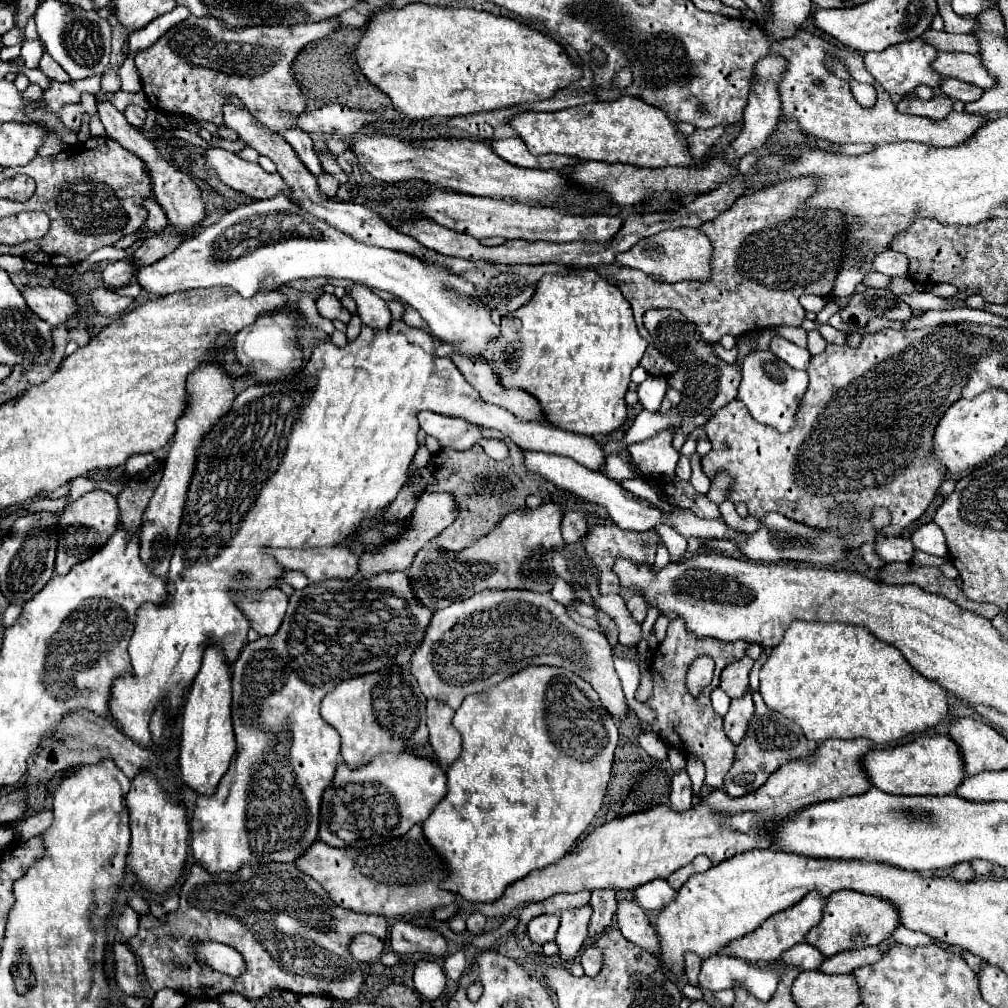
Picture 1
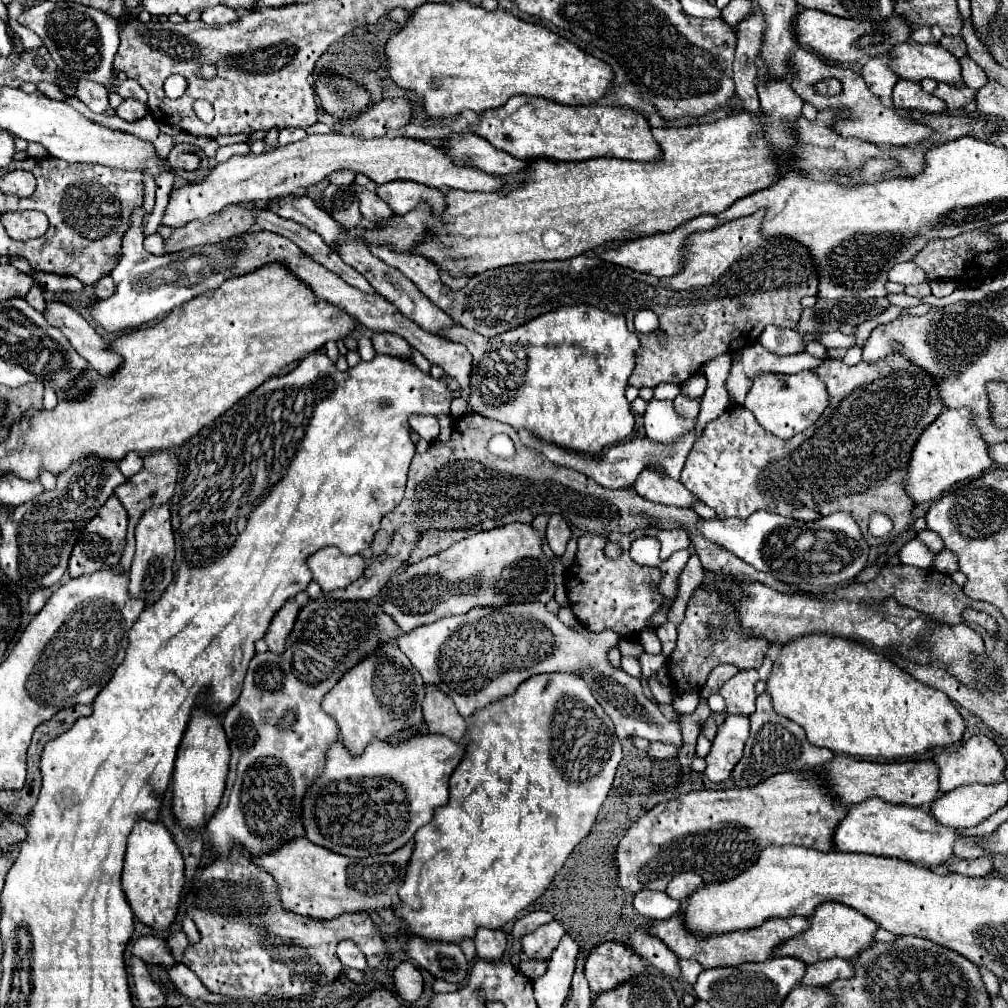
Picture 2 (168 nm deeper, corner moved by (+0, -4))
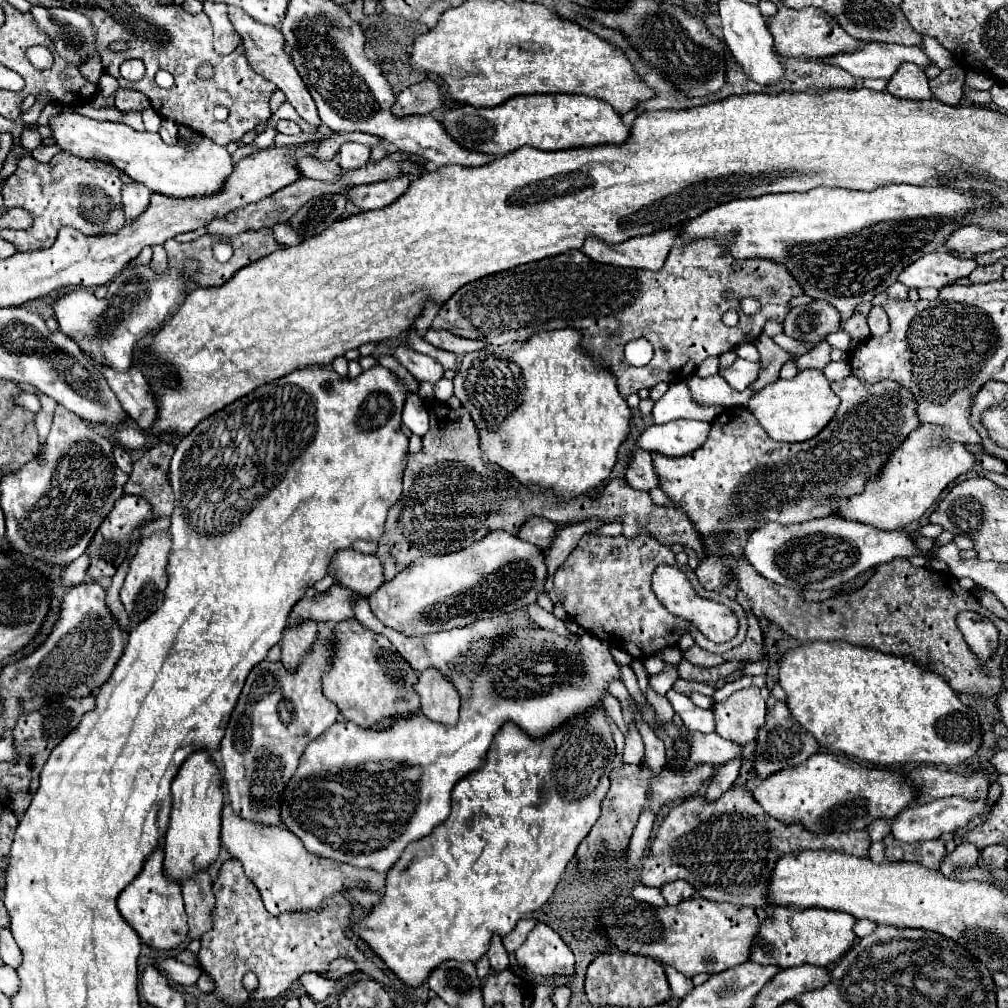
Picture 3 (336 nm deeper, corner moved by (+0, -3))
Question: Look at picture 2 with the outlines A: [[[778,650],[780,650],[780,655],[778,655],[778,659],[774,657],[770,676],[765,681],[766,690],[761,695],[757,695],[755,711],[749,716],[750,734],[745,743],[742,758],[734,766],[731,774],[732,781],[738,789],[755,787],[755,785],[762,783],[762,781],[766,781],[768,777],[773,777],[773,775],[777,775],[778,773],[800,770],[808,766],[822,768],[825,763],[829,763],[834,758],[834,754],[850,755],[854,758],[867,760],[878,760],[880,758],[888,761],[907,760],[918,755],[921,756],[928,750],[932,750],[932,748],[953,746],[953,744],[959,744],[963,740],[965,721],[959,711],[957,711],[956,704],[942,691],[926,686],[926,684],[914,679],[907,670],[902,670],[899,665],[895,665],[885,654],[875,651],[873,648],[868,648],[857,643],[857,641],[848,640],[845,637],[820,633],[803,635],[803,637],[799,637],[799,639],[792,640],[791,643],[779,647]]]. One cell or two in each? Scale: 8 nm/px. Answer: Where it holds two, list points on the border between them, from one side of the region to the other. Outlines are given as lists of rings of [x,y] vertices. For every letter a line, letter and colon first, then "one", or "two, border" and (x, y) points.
A: two, border (764, 692), (772, 707), (793, 720), (810, 742), (826, 746), (834, 753)

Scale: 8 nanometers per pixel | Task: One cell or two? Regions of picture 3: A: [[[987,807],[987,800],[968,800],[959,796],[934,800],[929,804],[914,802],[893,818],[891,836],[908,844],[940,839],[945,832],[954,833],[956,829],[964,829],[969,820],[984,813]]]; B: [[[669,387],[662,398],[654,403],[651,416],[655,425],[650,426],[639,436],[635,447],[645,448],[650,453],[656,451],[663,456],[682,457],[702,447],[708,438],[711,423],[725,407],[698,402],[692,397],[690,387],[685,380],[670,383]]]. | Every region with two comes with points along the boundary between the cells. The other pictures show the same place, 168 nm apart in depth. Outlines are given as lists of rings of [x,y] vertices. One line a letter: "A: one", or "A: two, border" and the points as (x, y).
A: one
B: two, border (710, 423), (706, 420), (680, 418), (655, 425)

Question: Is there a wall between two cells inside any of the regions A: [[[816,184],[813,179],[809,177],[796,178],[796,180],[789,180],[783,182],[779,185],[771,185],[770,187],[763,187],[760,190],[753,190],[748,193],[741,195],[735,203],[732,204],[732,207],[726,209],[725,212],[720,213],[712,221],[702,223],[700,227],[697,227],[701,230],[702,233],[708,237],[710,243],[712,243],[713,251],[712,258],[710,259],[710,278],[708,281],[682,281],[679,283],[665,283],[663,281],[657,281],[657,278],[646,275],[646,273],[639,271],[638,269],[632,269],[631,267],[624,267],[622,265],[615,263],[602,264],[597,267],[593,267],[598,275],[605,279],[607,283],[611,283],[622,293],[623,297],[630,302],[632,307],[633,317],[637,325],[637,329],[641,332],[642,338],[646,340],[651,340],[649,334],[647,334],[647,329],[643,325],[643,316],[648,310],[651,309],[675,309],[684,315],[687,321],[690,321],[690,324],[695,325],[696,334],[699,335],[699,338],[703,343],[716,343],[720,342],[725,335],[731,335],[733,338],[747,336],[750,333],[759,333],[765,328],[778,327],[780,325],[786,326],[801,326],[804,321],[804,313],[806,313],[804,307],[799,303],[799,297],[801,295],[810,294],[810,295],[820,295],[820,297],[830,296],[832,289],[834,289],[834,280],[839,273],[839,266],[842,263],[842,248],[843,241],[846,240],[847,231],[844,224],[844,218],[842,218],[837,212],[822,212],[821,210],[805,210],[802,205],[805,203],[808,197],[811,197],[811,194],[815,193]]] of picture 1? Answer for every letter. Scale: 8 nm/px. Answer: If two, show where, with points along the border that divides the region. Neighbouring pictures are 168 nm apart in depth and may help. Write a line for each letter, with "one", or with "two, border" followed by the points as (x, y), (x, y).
A: one

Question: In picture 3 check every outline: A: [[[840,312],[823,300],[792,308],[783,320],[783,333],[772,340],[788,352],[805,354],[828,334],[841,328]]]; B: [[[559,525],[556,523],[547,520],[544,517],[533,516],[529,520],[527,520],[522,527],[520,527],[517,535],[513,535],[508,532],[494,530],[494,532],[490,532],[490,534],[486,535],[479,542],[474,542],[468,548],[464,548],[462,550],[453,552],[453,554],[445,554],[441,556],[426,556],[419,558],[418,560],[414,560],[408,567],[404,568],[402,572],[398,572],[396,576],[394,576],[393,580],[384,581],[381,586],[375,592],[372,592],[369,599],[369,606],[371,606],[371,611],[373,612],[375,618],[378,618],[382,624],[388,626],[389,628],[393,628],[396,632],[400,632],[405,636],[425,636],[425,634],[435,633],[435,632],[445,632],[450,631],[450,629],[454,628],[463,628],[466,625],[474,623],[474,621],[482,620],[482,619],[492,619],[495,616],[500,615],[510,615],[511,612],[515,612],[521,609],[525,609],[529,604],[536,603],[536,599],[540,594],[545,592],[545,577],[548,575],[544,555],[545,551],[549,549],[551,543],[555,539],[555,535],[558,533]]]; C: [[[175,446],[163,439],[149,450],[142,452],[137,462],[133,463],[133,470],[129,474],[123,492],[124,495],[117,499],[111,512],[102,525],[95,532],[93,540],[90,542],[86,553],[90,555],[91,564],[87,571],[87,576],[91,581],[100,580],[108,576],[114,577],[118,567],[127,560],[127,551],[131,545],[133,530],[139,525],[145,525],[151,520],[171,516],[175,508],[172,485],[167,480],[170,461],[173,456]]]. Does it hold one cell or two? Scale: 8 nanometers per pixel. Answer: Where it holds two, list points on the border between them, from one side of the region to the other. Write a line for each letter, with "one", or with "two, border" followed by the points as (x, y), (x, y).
A: two, border (783, 332), (785, 335), (800, 342), (807, 342), (811, 346)
B: two, border (516, 535), (529, 543), (533, 543), (543, 552)
C: two, border (124, 494), (133, 494), (144, 498), (150, 504), (152, 519)

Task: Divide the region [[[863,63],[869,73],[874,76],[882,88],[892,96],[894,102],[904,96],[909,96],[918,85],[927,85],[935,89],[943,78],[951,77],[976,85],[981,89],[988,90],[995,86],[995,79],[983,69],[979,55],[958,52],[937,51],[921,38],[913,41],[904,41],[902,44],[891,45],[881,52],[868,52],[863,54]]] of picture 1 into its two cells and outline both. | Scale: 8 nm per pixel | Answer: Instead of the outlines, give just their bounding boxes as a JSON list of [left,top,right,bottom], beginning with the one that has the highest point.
[[863,38,943,102],[931,51,995,90]]

